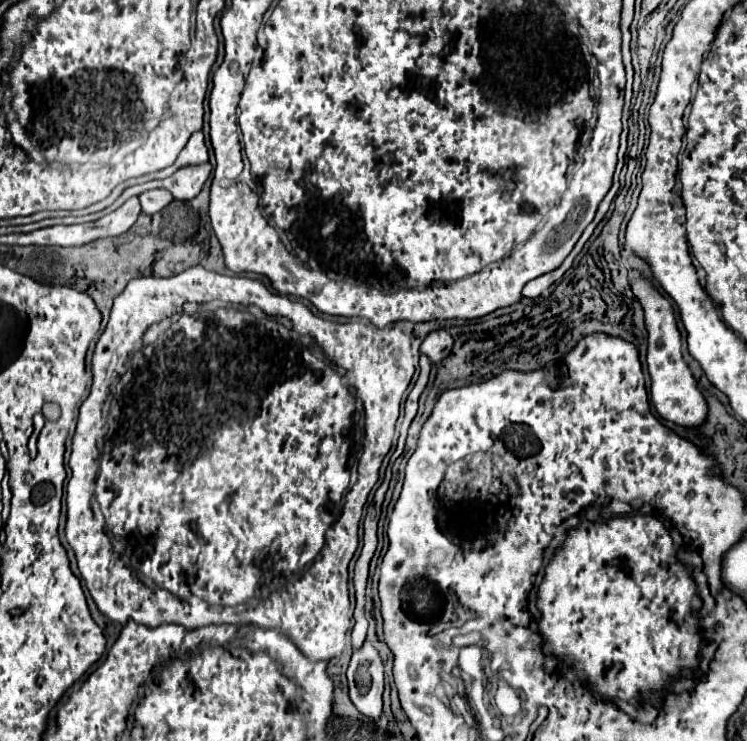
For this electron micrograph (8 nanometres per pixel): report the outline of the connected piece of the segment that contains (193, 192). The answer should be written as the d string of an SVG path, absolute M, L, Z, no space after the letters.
M199 164L199 166L187 166L187 168L181 168L177 170L173 176L165 178L165 180L153 180L153 182L145 182L145 184L139 184L139 186L131 186L127 188L109 208L97 212L97 214L89 214L89 216L81 216L81 218L73 218L73 216L65 216L65 218L49 218L49 220L79 220L79 222L91 222L91 220L97 220L113 210L117 210L121 204L125 204L131 196L139 196L143 194L145 190L153 190L153 188L167 188L173 192L173 198L175 200L191 200L195 198L205 180L209 178L211 174L211 164Z

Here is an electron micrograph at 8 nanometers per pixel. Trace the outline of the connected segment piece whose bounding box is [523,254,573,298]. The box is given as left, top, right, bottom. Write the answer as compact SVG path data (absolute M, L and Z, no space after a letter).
M571 254L559 268L555 268L555 272L547 272L547 274L543 274L543 276L531 280L531 284L527 284L527 286L523 288L523 296L529 296L529 298L539 296L539 294L541 294L543 290L547 290L557 278L561 278L567 268L571 268L571 262L573 262L573 254Z

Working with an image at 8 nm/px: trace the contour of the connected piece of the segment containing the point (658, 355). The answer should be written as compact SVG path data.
M637 278L631 284L635 296L641 300L645 308L645 324L649 330L649 348L647 348L647 366L651 374L651 402L655 410L665 418L681 426L699 426L705 422L707 404L703 394L697 390L695 378L687 368L681 356L681 336L677 330L673 306L669 300L661 298L661 294L643 278Z

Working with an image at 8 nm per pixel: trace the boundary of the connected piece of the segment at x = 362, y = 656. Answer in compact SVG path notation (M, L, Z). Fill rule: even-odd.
M365 642L361 650L353 652L347 680L353 706L361 714L377 720L383 712L383 662L369 642Z

